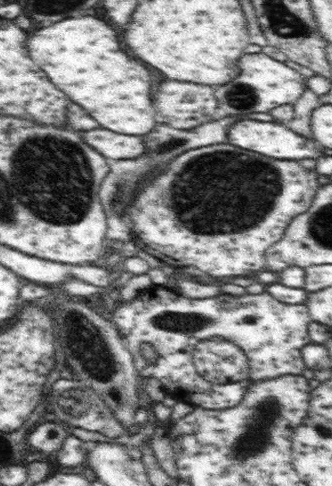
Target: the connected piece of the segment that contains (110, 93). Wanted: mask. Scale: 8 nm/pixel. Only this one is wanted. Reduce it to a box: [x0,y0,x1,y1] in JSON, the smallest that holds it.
[28,16,156,136]

